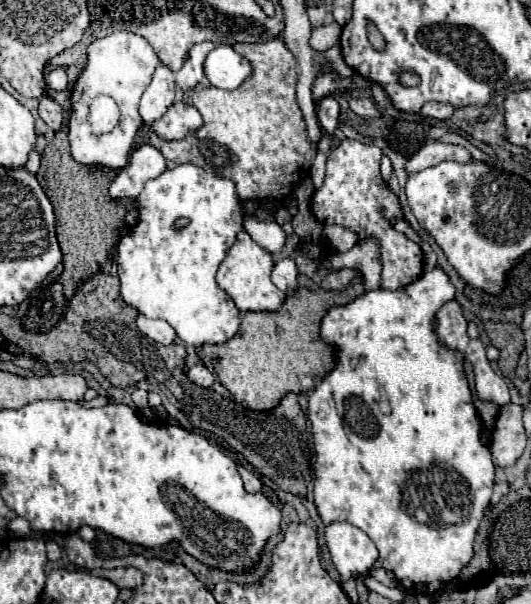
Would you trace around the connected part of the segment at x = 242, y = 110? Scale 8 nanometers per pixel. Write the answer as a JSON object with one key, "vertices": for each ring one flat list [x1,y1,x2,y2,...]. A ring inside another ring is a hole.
{"vertices":[[274,39,268,43,238,43,234,45,234,49,252,63,252,77,234,91,224,91,216,87,194,91,192,103,204,117,204,125,182,141,166,141,160,151,166,159,168,169,174,169,182,163,192,163,206,171,214,171,214,175,222,175,234,181,236,193,242,201,284,199,310,173,312,161,316,157,314,145,306,137,306,123,302,111,296,103,296,59,282,43,282,39]]}

